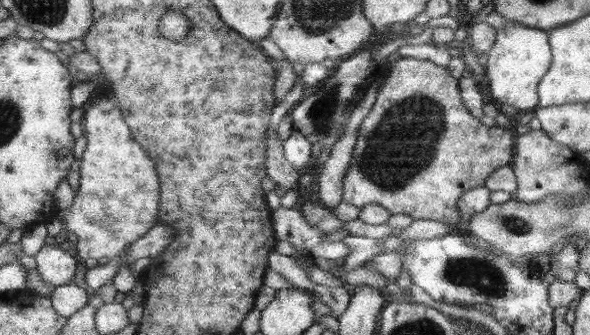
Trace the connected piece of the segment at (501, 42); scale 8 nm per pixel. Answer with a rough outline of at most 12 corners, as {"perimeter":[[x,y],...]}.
{"perimeter":[[506,19],[484,66],[490,97],[526,112],[552,62],[547,31]]}

